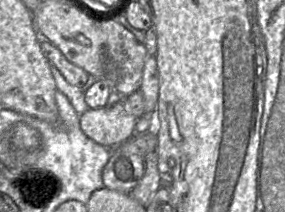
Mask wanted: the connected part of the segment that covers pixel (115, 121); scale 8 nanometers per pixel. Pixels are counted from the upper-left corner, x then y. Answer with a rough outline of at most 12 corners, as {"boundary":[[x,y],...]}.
{"boundary":[[122,99],[89,108],[79,123],[88,138],[115,148],[134,135],[137,119]]}

